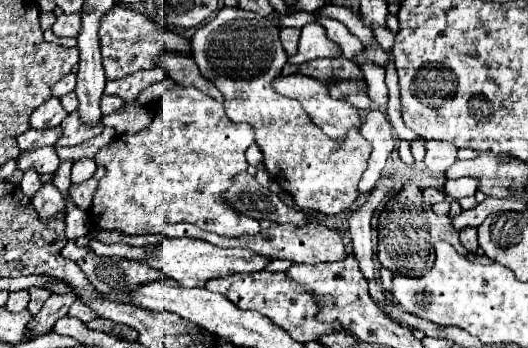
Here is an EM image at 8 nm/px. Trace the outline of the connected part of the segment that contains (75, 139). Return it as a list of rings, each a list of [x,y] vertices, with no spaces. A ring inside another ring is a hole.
[[[76,111],[68,113],[68,117],[62,121],[62,137],[56,145],[62,145],[62,147],[72,147],[72,145],[80,145],[84,143],[86,139],[102,133],[104,125],[98,123],[98,125],[84,125],[80,121],[80,115]]]

